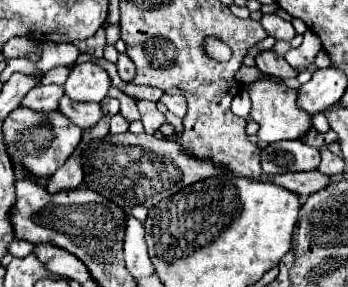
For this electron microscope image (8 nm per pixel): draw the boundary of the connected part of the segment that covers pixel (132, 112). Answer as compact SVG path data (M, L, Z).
M111 88L111 90L109 90L109 96L111 96L111 98L117 98L117 100L121 102L121 114L125 114L125 118L127 118L129 122L141 118L141 114L139 114L139 110L137 110L137 104L135 104L135 100L133 100L131 96L127 96L125 92L121 92L119 88Z

